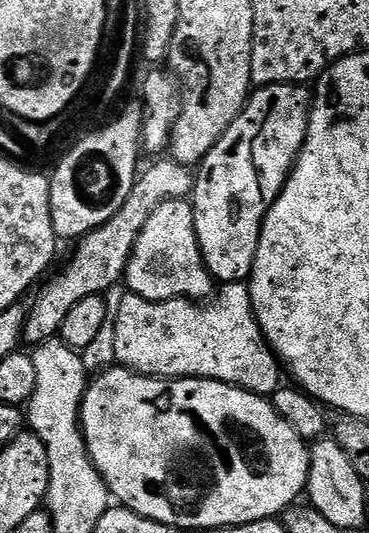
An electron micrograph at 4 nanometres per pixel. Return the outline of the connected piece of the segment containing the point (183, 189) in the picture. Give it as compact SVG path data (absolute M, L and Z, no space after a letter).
M153 160L146 170L144 167L138 173L137 183L131 188L131 196L127 196L123 208L119 208L119 212L111 216L106 226L100 226L98 230L93 230L80 239L76 243L77 251L74 252L73 259L49 283L46 281L36 291L37 299L34 300L33 307L28 307L23 327L24 341L29 341L30 347L36 348L42 342L56 339L60 335L63 320L67 320L67 312L71 312L71 308L75 308L79 300L87 300L87 296L96 294L104 295L105 290L124 279L135 240L139 232L143 232L143 224L147 224L157 206L174 200L185 200L192 195L195 174L190 167L181 166L172 160L157 161L161 160Z

